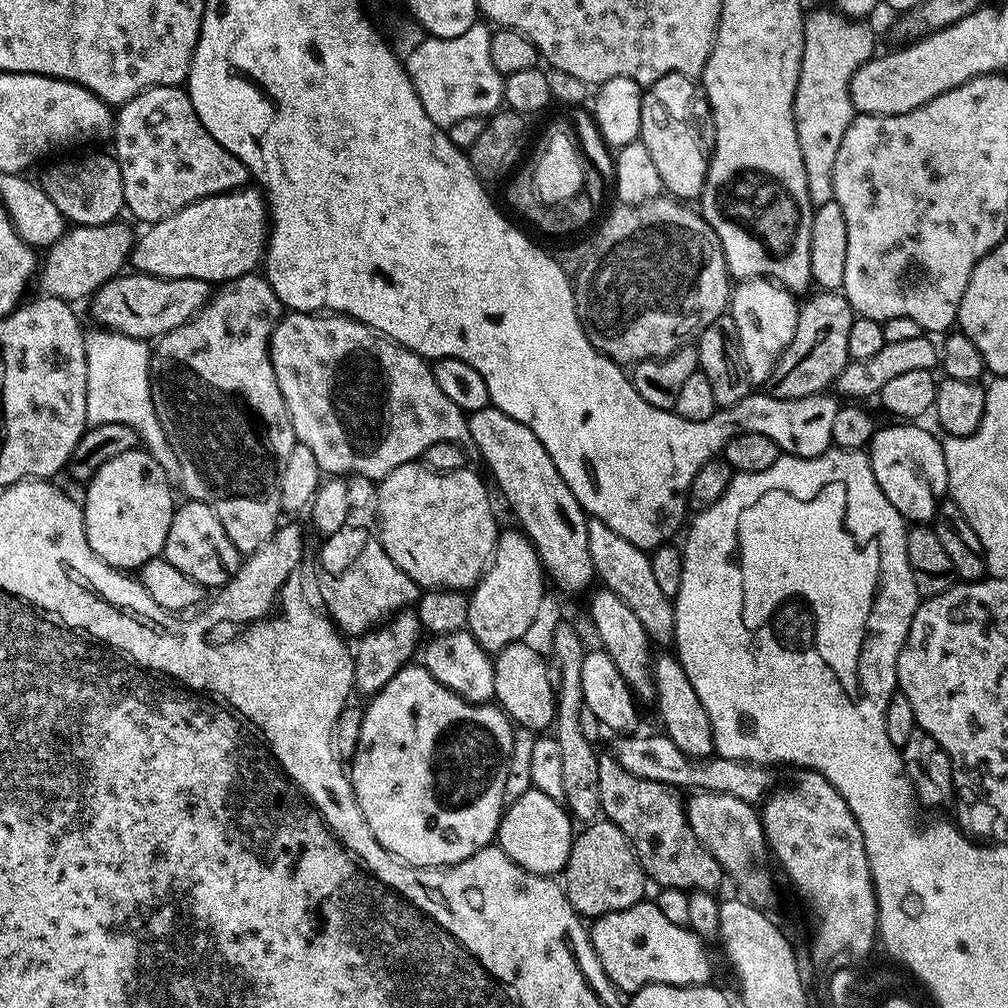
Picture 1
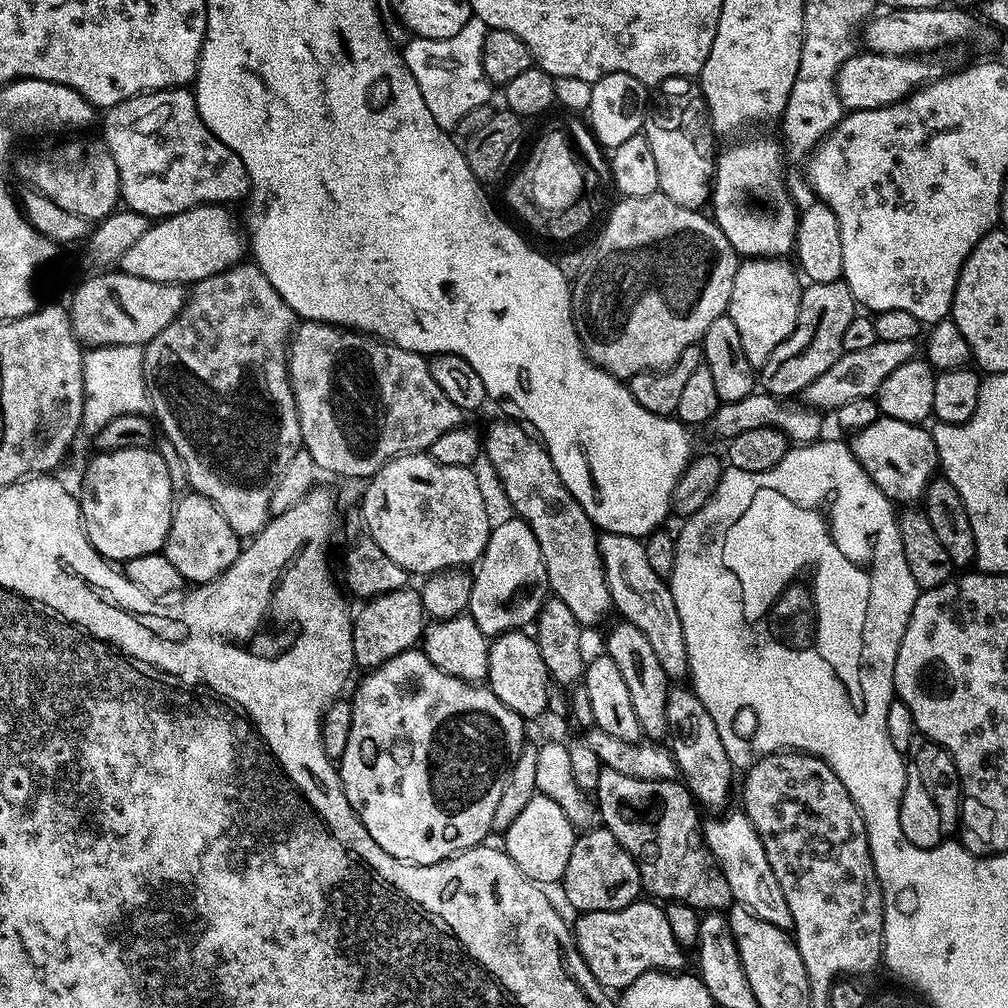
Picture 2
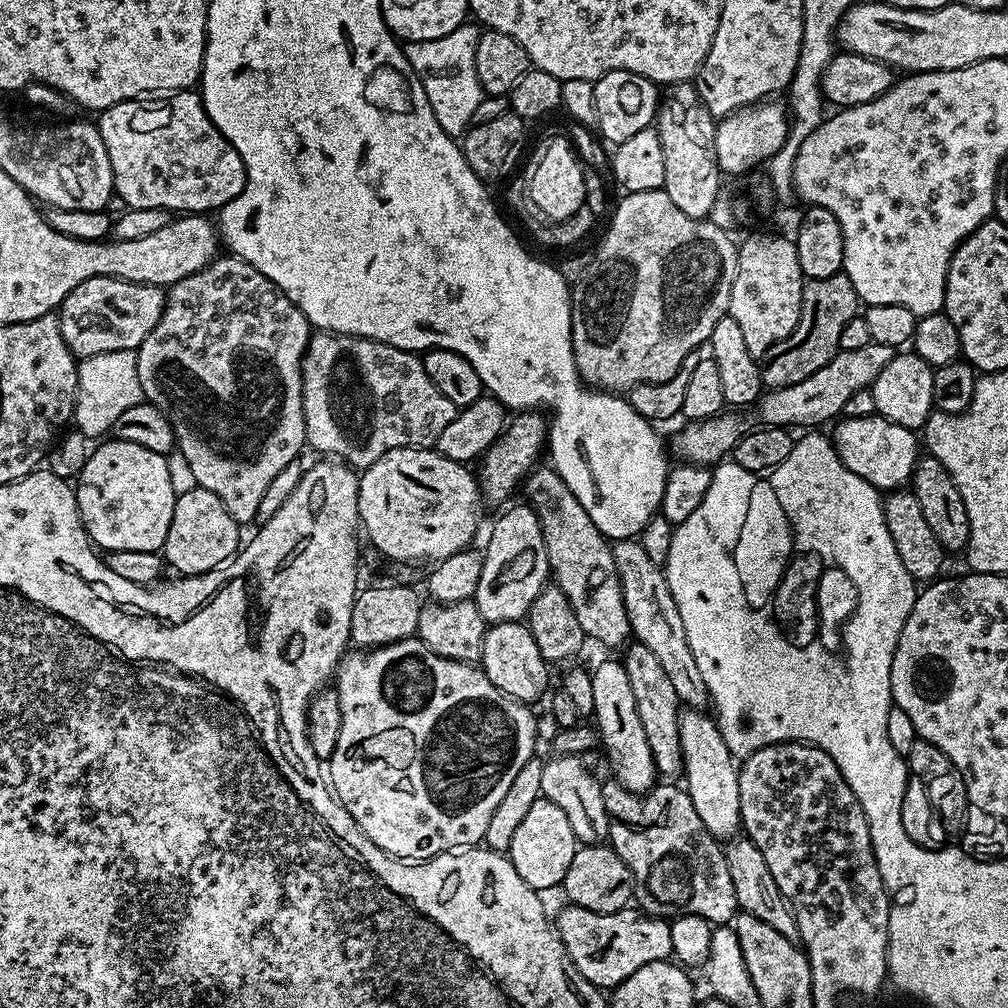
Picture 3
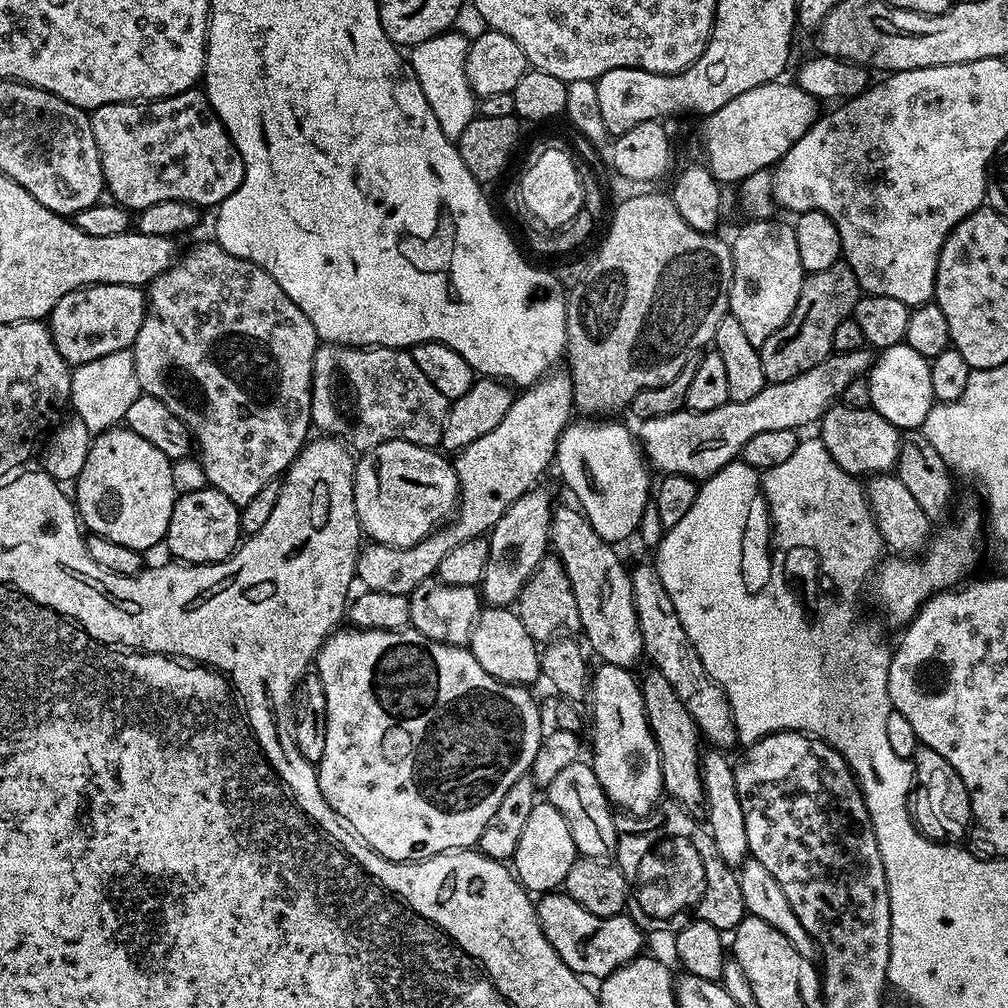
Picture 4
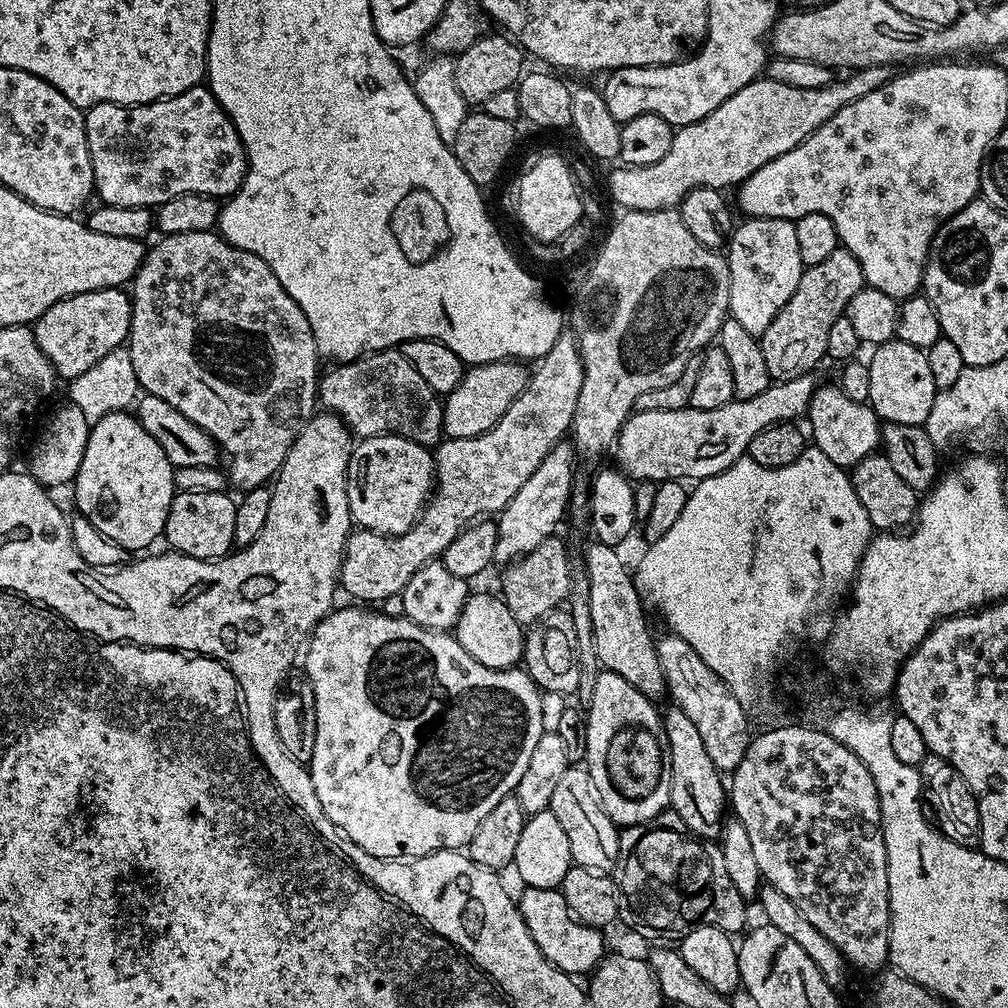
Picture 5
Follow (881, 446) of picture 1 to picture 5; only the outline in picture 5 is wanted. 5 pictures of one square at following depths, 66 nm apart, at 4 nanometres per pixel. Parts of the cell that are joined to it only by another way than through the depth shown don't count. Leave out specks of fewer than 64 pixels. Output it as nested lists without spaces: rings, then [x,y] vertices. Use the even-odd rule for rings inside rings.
[[[821,383],[817,387],[815,394],[810,398],[806,421],[812,427],[810,432],[811,443],[830,462],[834,462],[838,467],[851,470],[855,464],[862,462],[862,458],[873,455],[881,447],[880,425],[882,423],[872,405],[859,404],[854,402],[854,398],[846,398],[846,394],[835,383]]]

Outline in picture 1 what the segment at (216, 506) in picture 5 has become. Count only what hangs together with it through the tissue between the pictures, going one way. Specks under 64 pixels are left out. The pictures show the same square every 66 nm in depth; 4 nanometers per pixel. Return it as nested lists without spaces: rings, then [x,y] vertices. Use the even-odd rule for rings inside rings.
[[[188,500],[172,513],[170,534],[166,534],[162,553],[170,566],[182,570],[186,578],[194,578],[205,590],[219,590],[227,584],[237,568],[232,565],[232,551],[236,547],[230,538],[226,538],[226,530],[222,530],[222,522],[218,522],[218,514],[197,500]]]

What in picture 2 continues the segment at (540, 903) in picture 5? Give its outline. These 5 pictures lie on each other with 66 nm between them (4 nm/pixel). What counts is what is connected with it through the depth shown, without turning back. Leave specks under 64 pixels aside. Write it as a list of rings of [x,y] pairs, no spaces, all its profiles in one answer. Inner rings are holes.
[[[641,898],[622,910],[585,912],[574,920],[576,948],[590,966],[590,974],[605,990],[629,988],[638,977],[650,971],[675,972],[683,969],[685,949],[674,938],[664,908],[659,903],[647,904]]]

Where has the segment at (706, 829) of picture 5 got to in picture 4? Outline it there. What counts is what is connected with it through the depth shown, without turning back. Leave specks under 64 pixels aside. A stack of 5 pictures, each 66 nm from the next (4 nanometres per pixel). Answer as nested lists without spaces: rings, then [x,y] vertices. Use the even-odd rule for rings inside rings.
[[[648,670],[643,677],[639,677],[640,693],[646,710],[646,718],[650,730],[656,739],[662,778],[664,779],[664,792],[672,795],[690,815],[696,816],[705,811],[704,783],[700,777],[700,761],[702,759],[702,737],[696,729],[694,718],[690,718],[690,710],[682,706],[678,694],[674,694],[674,686],[666,682],[661,672]]]

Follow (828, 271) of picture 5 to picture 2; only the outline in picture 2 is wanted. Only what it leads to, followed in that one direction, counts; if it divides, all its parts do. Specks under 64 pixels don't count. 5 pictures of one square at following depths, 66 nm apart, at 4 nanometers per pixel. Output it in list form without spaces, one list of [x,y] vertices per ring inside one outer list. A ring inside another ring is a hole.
[[[843,279],[821,284],[809,283],[800,293],[800,309],[796,328],[778,346],[774,354],[758,369],[758,384],[768,395],[777,398],[796,398],[820,377],[825,370],[830,370],[834,362],[842,355],[842,334],[846,326],[858,315],[856,299],[852,297],[850,286]]]

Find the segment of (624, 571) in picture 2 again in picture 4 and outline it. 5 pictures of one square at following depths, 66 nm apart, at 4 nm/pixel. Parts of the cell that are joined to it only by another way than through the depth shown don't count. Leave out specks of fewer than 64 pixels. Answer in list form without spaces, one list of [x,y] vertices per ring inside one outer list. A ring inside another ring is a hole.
[[[651,563],[640,564],[630,572],[632,593],[634,594],[634,610],[638,614],[638,626],[642,630],[644,656],[652,659],[651,667],[666,677],[666,682],[674,686],[674,694],[682,701],[682,706],[690,710],[690,718],[694,718],[696,729],[701,737],[708,740],[713,749],[729,750],[737,747],[736,727],[730,710],[730,702],[723,688],[715,684],[706,674],[706,666],[702,666],[702,658],[694,650],[678,614],[674,610],[674,602],[670,602],[670,594],[658,578],[655,567]]]

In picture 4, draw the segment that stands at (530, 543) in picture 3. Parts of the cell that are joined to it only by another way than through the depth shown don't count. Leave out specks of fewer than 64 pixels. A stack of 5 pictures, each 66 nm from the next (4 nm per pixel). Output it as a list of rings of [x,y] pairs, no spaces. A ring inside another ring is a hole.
[[[537,486],[522,494],[522,498],[518,498],[518,502],[514,502],[514,506],[510,506],[487,533],[488,561],[482,581],[482,596],[489,605],[515,605],[522,586],[526,586],[549,551],[553,511],[551,494],[544,486]]]

